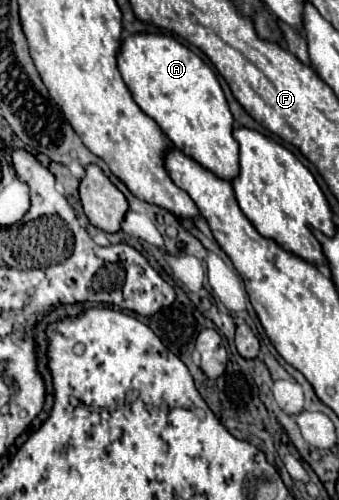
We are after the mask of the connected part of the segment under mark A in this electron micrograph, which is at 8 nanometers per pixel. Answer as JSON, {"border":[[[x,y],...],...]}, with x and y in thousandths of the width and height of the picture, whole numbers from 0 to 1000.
{"border":[[[428,66],[363,82],[345,126],[398,206],[428,230],[463,242],[528,302],[646,358],[687,362],[705,350],[705,290],[687,274],[693,242],[634,146],[587,110],[516,74]]]}

